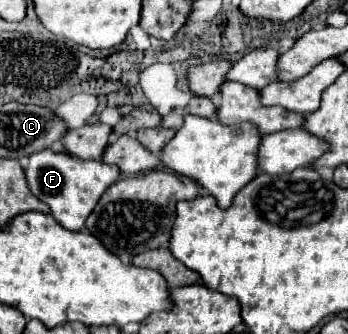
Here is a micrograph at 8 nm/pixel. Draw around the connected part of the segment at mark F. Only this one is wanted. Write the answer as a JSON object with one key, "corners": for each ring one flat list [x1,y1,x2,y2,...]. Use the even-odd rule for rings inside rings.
{"corners":[[40,150,30,156,26,178,32,194,50,206,50,212,60,226,66,230,82,230,100,196,120,178,120,170,102,160,80,160,76,156,66,156,66,152]]}

